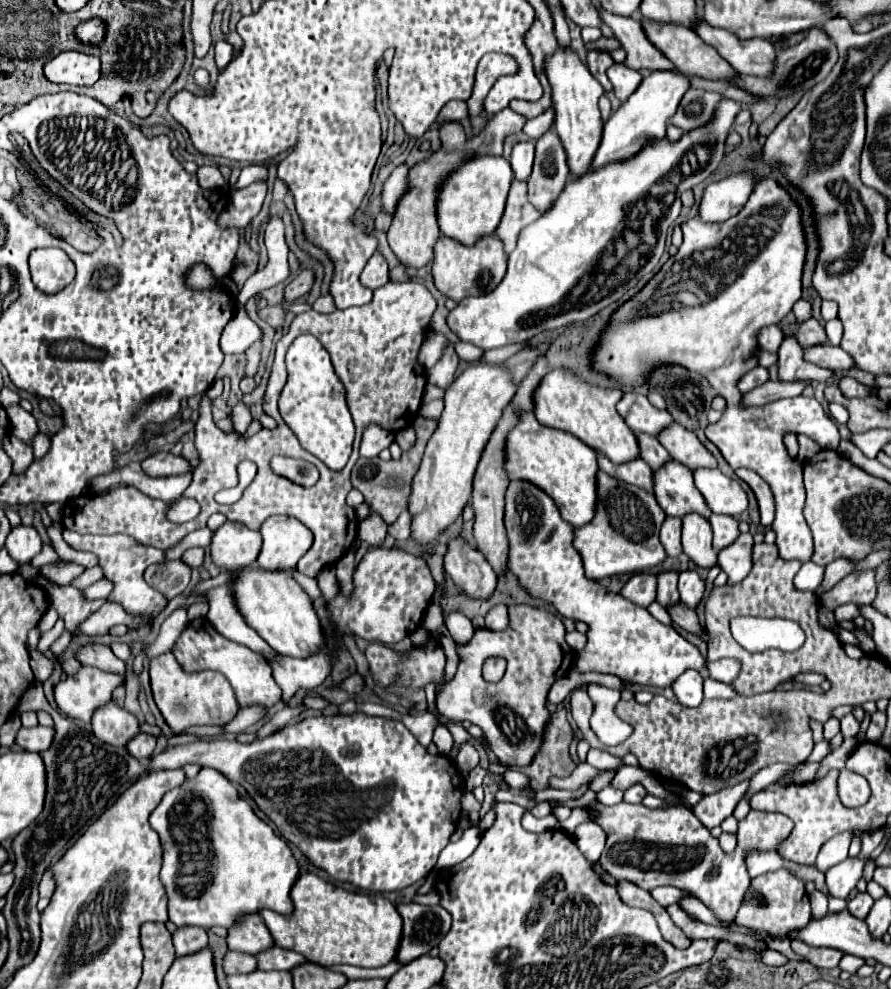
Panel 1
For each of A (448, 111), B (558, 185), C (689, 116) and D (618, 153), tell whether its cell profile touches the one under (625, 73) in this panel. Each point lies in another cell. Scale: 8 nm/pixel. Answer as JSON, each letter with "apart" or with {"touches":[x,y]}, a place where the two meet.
{"A":"apart","B":"apart","C":"apart","D":{"touches":[634,91]}}

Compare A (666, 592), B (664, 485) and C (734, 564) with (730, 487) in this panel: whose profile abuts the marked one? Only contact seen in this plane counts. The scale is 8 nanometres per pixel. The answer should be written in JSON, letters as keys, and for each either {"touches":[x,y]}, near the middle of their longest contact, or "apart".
{"A":"apart","B":{"touches":[701,494]},"C":"apart"}

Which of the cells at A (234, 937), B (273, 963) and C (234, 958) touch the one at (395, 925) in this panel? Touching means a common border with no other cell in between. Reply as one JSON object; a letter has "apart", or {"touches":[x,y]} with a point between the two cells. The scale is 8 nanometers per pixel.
{"A":{"touches":[267,929]},"B":{"touches":[292,950]},"C":"apart"}

